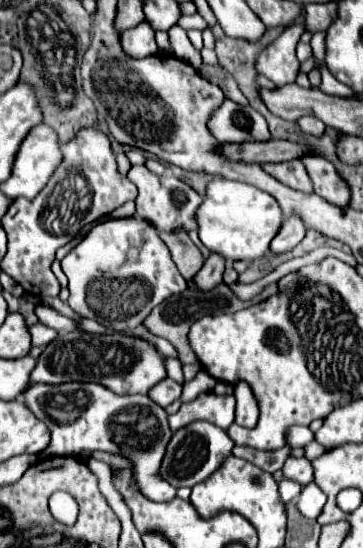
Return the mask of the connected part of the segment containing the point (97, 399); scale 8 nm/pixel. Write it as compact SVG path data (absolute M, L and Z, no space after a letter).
M66 382L58 386L32 384L22 396L52 434L52 442L39 453L39 460L44 456L76 456L80 450L122 454L134 462L134 476L146 498L152 502L170 502L176 496L176 488L158 478L158 468L172 432L166 412L148 396L120 396L96 382Z

